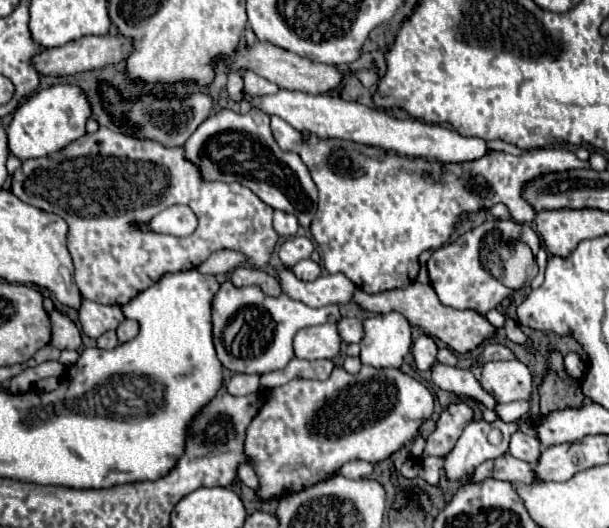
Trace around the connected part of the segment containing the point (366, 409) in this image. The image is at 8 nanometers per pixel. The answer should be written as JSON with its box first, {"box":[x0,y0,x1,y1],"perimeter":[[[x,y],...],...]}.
{"box":[244,365,434,501],"perimeter":[[[362,365],[356,375],[346,373],[344,367],[334,367],[330,377],[324,381],[296,377],[286,385],[264,389],[260,397],[262,405],[258,415],[248,425],[244,441],[244,455],[250,459],[248,463],[258,477],[256,495],[260,501],[278,501],[286,495],[326,481],[348,461],[362,459],[368,463],[380,463],[388,459],[402,447],[410,445],[410,441],[418,435],[420,425],[432,415],[434,401],[432,393],[420,381],[400,369],[376,369],[370,365]]]}

